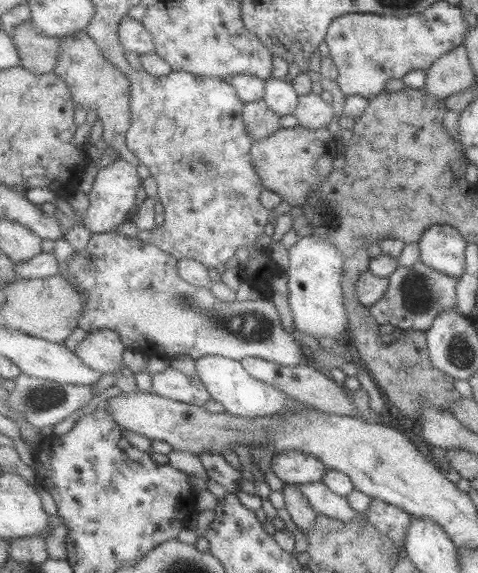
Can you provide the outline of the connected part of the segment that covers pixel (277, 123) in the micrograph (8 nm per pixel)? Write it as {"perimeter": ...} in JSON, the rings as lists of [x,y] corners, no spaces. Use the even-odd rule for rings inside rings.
{"perimeter":[[[265,99],[246,104],[246,127],[255,141],[268,140],[277,132],[281,132],[282,118],[283,116],[274,111]]]}

